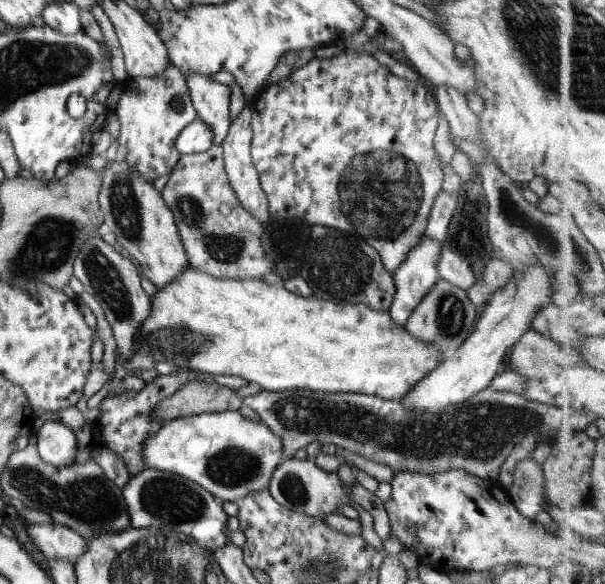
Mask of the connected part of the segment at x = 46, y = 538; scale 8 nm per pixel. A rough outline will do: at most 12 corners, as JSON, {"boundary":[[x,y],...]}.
{"boundary":[[23,522],[47,559],[75,563],[87,540],[65,525]]}

